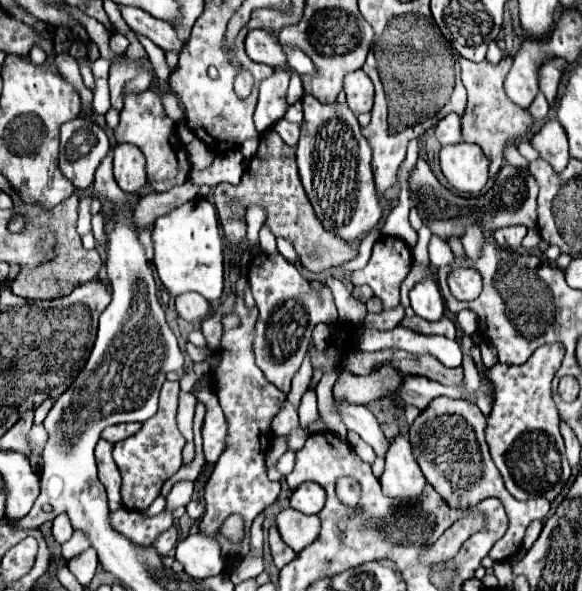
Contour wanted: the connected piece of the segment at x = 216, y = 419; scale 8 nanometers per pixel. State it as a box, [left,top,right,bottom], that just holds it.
[198,381,226,467]

